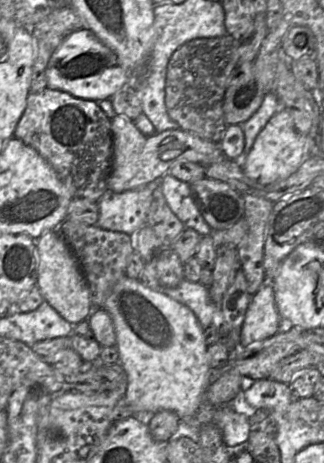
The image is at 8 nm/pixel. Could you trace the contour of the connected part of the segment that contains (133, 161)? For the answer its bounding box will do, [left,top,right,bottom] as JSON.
[107,115,227,192]

